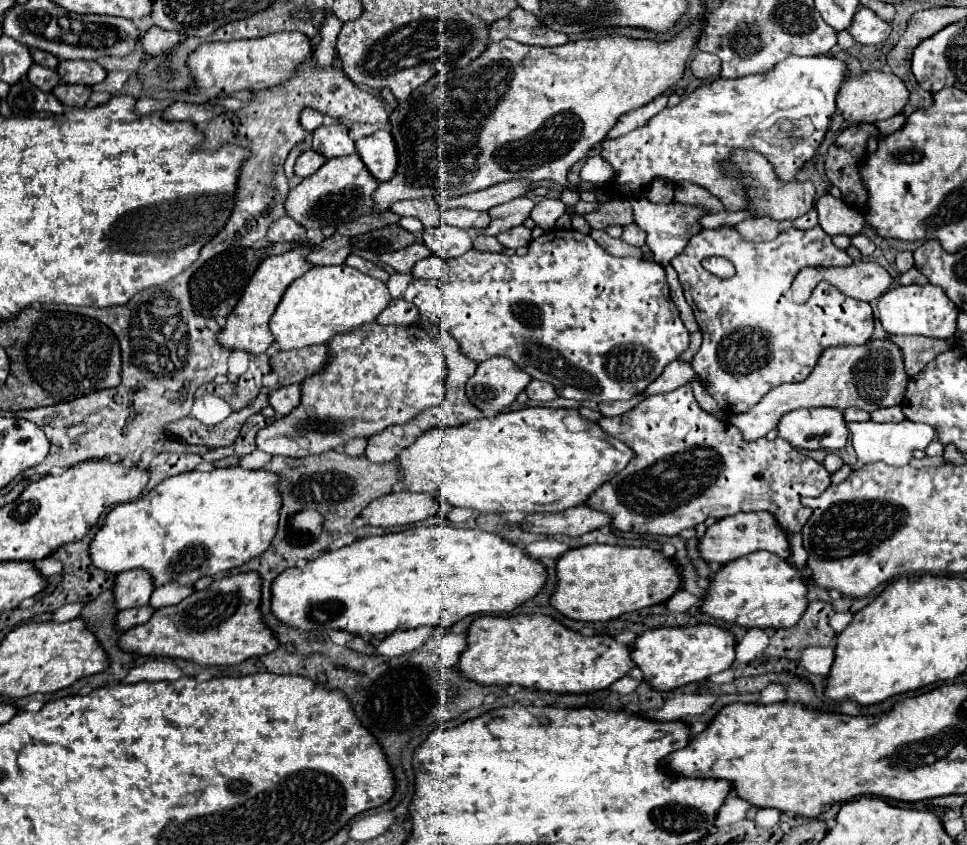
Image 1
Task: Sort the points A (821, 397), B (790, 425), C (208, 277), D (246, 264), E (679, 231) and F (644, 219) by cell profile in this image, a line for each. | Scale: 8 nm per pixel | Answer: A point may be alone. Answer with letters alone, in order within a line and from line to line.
A
B
C D
E F

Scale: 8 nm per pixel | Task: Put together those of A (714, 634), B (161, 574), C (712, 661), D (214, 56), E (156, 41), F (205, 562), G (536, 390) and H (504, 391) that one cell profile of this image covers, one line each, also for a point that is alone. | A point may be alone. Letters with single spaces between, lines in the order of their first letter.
A C
B F
D
E
G
H

